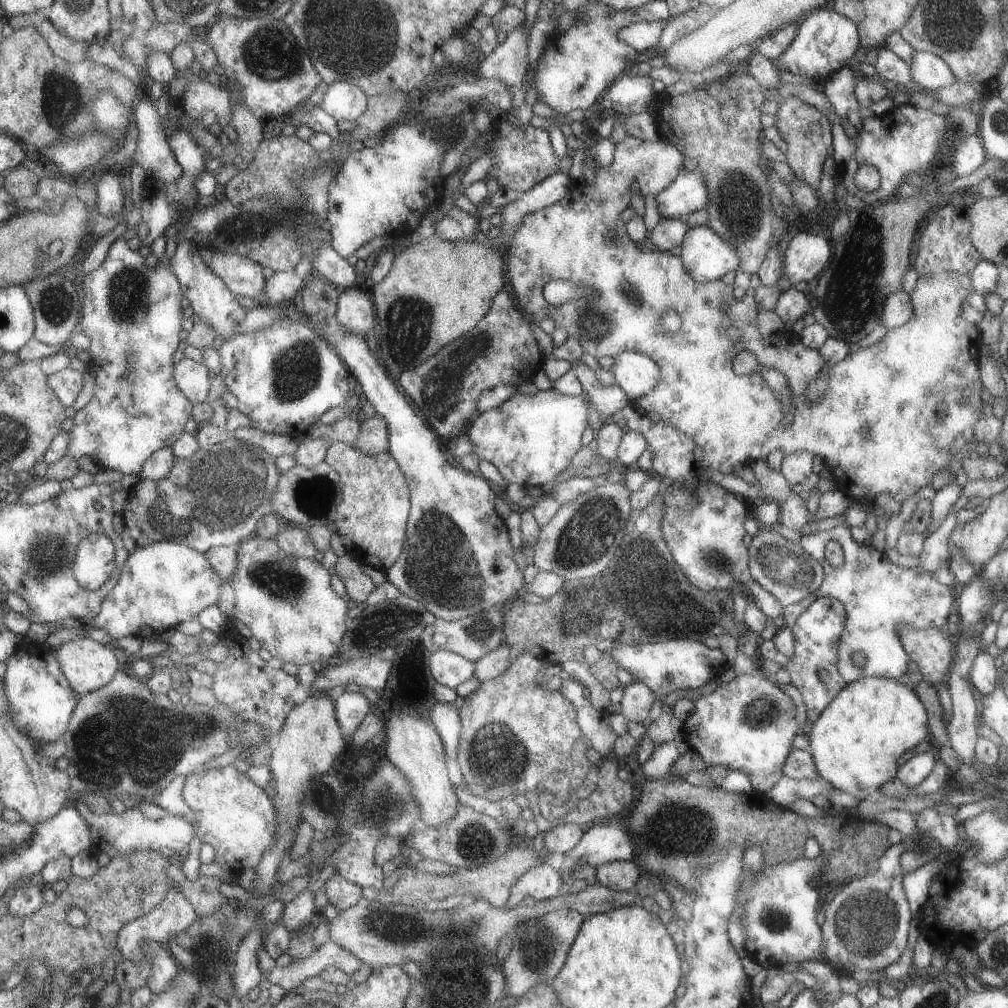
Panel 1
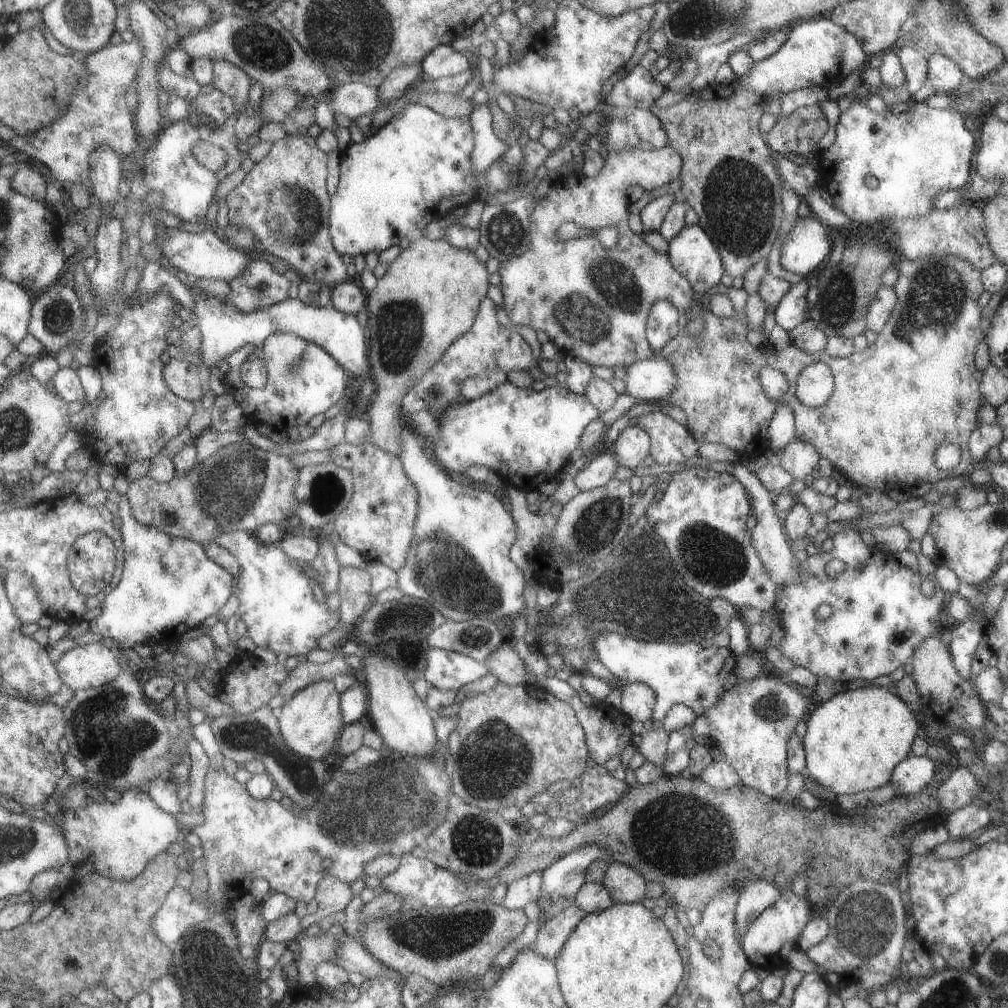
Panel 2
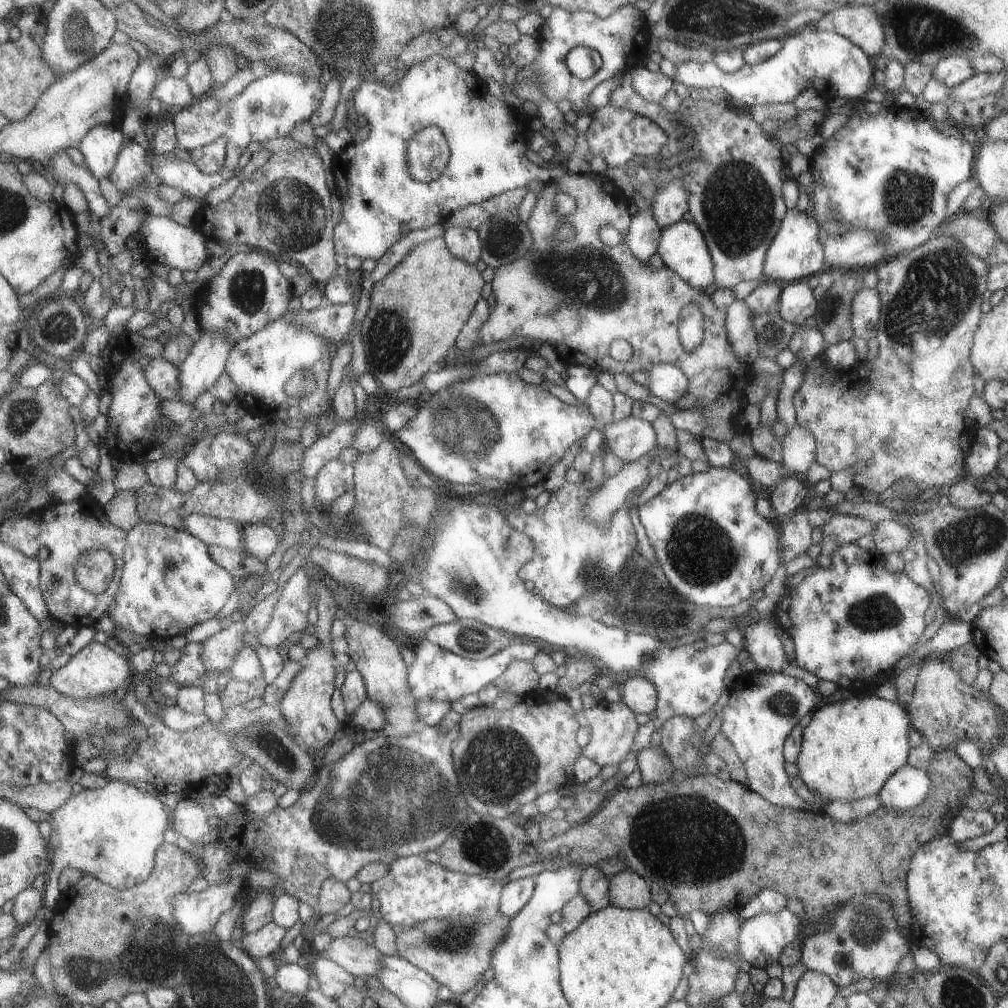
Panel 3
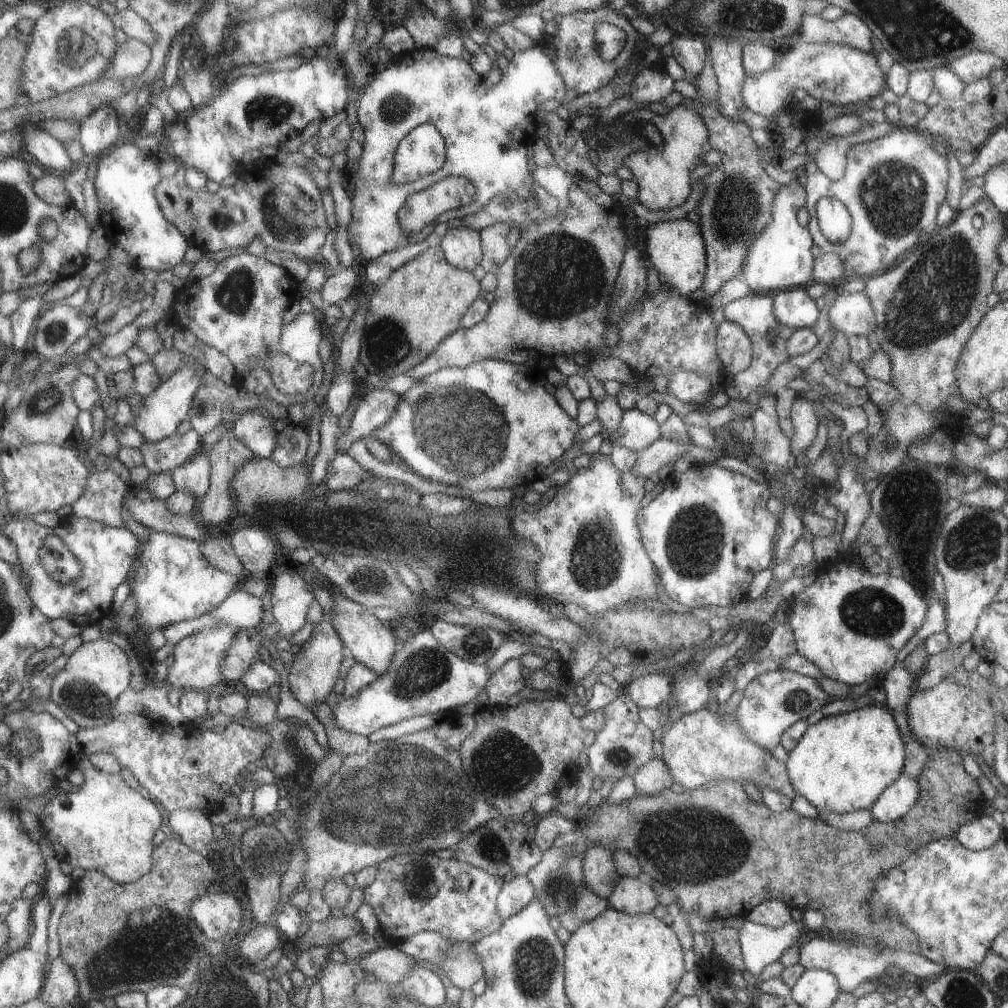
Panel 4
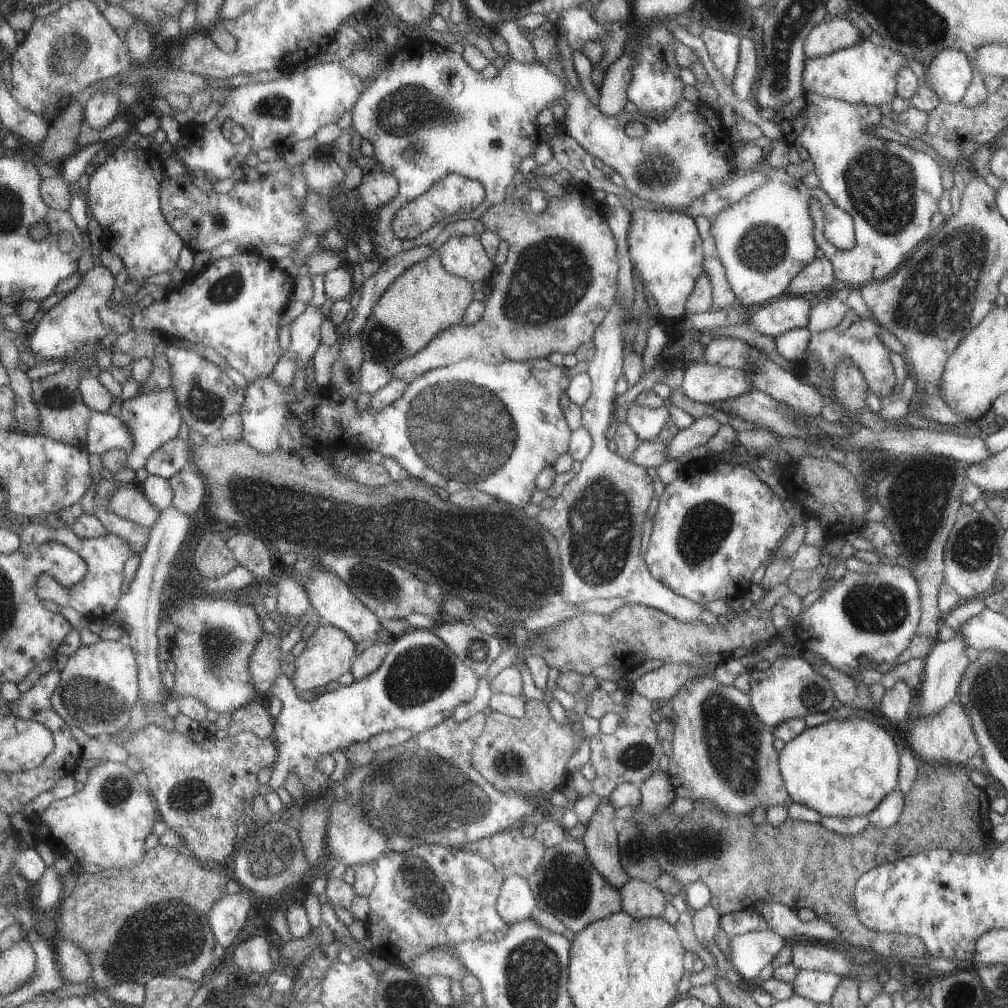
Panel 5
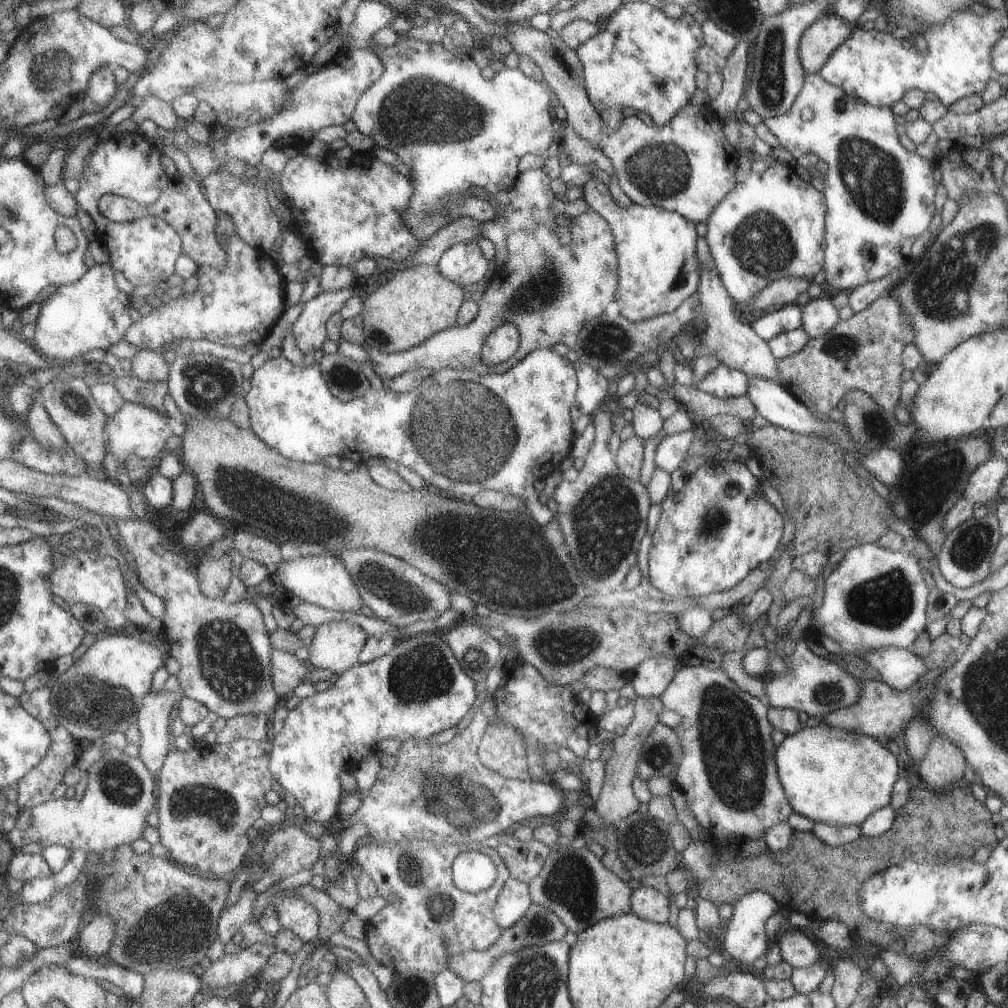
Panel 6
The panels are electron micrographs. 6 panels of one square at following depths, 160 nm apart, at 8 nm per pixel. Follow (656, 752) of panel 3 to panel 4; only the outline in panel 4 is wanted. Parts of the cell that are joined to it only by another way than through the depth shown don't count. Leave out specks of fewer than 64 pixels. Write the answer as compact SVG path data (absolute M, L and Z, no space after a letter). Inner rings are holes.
M656 756L639 765L631 778L639 795L656 795L662 790L674 788L668 768L662 759Z

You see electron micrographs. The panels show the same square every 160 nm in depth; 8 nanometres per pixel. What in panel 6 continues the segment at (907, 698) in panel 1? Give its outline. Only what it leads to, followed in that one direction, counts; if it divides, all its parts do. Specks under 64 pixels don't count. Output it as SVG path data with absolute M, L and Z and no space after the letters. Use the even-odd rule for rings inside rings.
M818 722L814 727L803 727L783 738L774 752L775 769L783 794L792 812L805 816L815 823L833 826L858 826L869 814L889 803L891 790L897 781L897 761L885 744L851 730L838 730Z

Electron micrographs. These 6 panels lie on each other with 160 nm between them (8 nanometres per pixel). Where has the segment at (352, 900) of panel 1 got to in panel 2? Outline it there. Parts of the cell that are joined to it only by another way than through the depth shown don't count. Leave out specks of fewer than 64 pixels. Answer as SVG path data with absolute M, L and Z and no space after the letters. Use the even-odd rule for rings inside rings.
M334 876L325 877L320 882L316 894L318 909L312 915L305 915L302 920L303 934L309 926L318 924L323 918L327 918L335 912L345 910L353 897L353 890L351 890L349 883L343 882Z

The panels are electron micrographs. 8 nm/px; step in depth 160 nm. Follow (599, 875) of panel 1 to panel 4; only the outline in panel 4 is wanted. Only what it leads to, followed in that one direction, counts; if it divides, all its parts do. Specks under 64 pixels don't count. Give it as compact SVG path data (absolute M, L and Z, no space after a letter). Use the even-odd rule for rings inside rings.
M620 877L606 898L609 908L630 915L651 913L658 900L645 877Z

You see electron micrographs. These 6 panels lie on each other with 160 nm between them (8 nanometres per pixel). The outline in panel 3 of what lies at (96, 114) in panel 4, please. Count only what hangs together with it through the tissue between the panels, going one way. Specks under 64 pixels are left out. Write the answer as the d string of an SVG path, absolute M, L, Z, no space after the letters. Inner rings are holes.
M97 125L87 133L81 141L79 150L95 178L108 178L128 139L121 132L119 125Z

